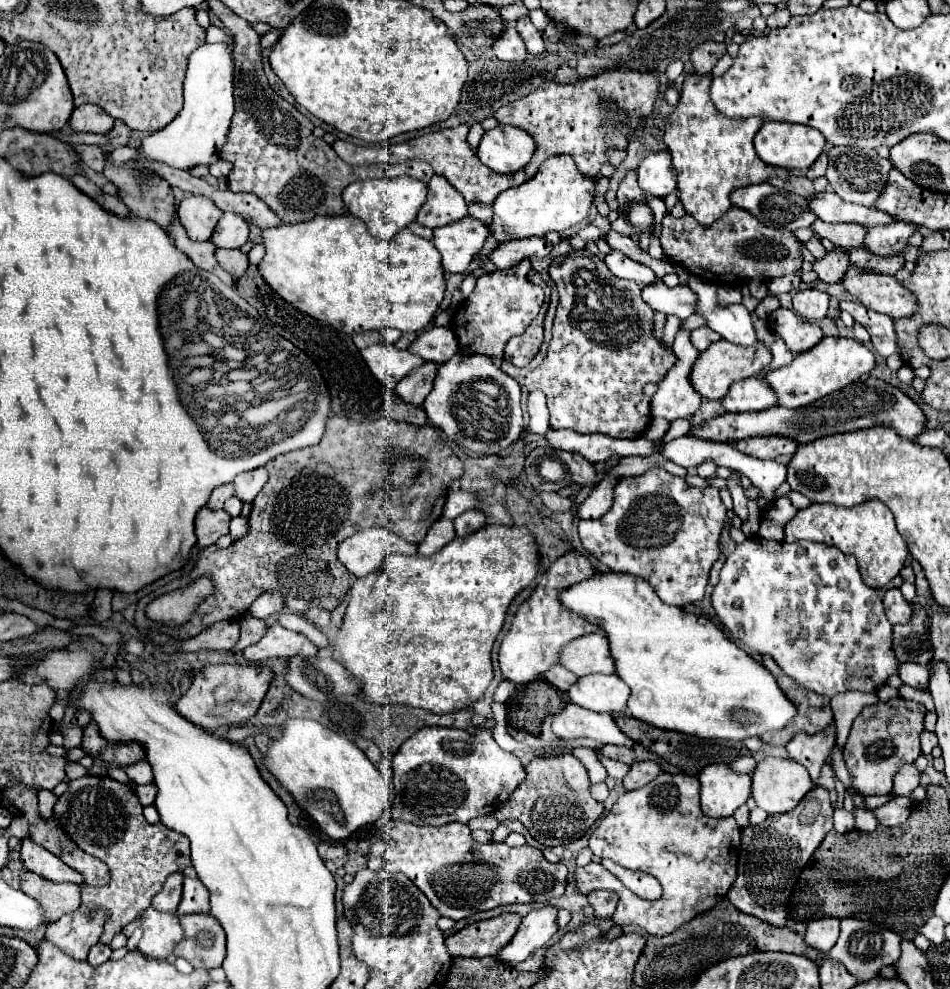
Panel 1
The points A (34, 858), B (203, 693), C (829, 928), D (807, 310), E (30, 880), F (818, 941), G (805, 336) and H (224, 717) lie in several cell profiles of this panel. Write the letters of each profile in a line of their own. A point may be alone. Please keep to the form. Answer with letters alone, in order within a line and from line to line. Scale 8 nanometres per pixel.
A
B H
C F
D
E
G

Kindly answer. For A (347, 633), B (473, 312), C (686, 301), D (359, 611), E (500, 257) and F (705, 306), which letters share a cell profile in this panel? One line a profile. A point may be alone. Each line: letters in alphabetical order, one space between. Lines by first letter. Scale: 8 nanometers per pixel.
A D
B
C
E
F

